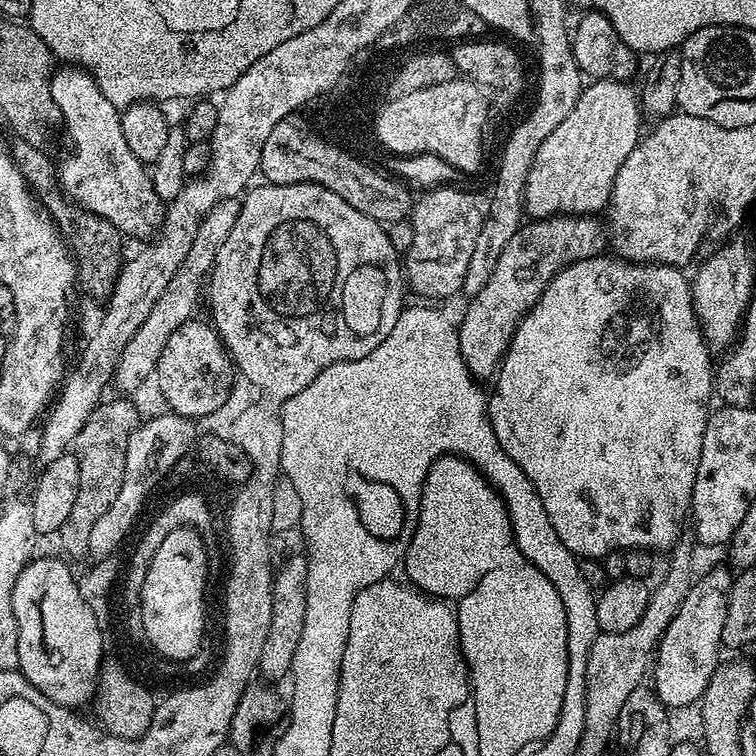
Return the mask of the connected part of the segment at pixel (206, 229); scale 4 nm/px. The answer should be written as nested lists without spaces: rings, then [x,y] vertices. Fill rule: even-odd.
[[[216,200],[212,208],[200,222],[194,240],[190,245],[188,256],[184,258],[178,272],[170,278],[166,288],[157,298],[148,314],[148,318],[142,322],[135,336],[126,344],[119,362],[116,364],[113,376],[113,387],[118,388],[119,393],[132,394],[141,388],[142,384],[153,377],[156,371],[158,358],[161,357],[162,349],[166,346],[166,341],[173,334],[178,326],[195,315],[195,308],[199,296],[202,296],[202,276],[207,277],[212,270],[213,262],[216,260],[217,252],[221,248],[222,242],[229,237],[230,230],[234,228],[237,221],[239,205],[230,200]]]

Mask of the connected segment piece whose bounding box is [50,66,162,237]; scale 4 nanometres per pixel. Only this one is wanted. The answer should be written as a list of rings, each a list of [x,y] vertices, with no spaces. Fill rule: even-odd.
[[[60,66],[53,71],[50,94],[60,111],[63,131],[68,131],[68,140],[72,143],[72,153],[60,164],[60,182],[65,190],[80,203],[81,209],[108,219],[125,237],[151,237],[161,227],[162,201],[155,192],[149,169],[134,158],[134,154],[130,154],[130,146],[126,146],[116,105],[109,102],[106,94],[102,94],[96,79],[89,72],[75,66]]]

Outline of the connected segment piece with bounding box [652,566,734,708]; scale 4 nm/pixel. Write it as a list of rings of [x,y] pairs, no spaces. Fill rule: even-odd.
[[[716,566],[701,577],[699,575],[662,635],[657,645],[652,676],[656,678],[654,690],[667,707],[697,703],[703,697],[714,670],[719,667],[723,649],[722,627],[726,622],[726,606],[733,579],[733,573],[730,574],[724,566]]]

